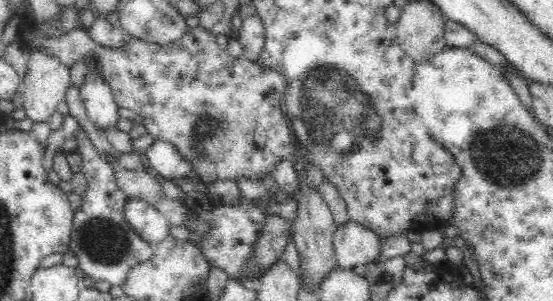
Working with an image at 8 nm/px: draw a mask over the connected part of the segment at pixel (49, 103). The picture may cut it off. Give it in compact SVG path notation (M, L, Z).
M30 50L30 60L20 89L23 93L23 108L27 117L34 123L47 121L49 116L57 112L56 106L65 100L70 82L69 68L58 58L39 50Z

